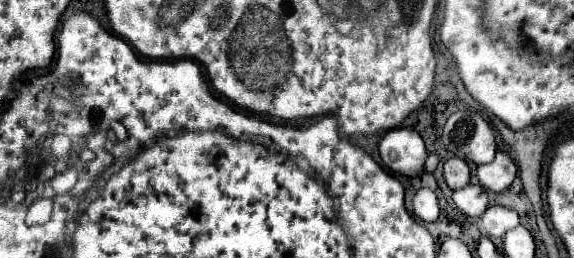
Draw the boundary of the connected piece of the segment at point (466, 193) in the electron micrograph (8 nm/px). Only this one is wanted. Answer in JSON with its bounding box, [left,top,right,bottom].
[452,184,488,216]

